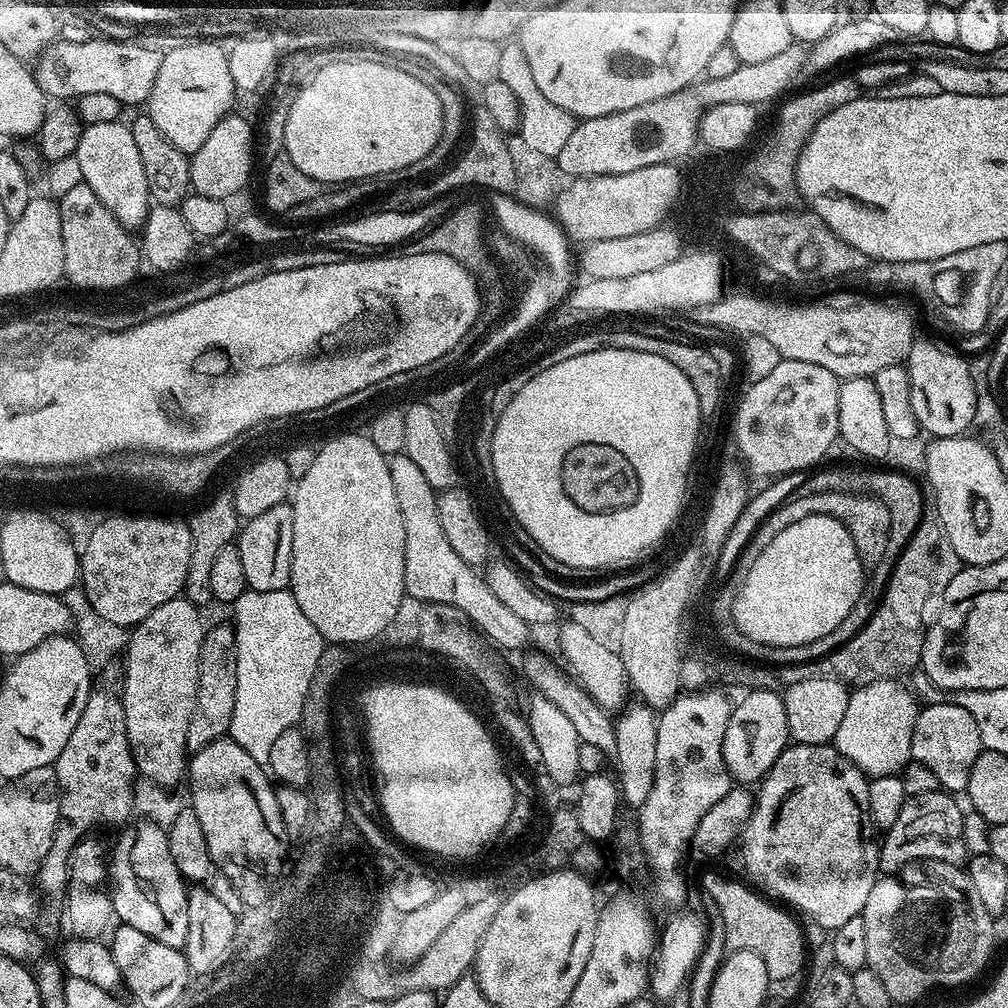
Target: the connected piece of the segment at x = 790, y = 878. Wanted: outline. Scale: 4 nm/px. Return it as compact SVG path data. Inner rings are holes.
M789 743L772 769L759 781L754 792L752 813L740 834L738 849L744 859L744 868L748 871L747 879L769 897L777 901L785 900L780 901L785 905L793 904L805 917L820 922L829 930L861 915L866 906L866 898L870 898L870 890L878 879L877 853L868 852L868 782L869 777L858 766L851 764L832 744Z

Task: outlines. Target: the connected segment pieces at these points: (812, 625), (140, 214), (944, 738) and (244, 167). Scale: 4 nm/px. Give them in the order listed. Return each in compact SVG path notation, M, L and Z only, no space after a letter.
M804 520L804 524L796 524L796 528L788 528L788 532L784 532L784 536L780 536L780 540L776 540L776 544L772 544L772 548L764 552L764 556L760 556L760 564L752 568L751 575L739 581L732 616L735 631L754 642L770 646L802 646L802 642L814 642L814 638L822 638L822 634L830 634L834 626L839 626L842 618L846 618L846 614L850 614L850 610L854 610L854 606L861 603L864 594L866 566L864 570L864 564L860 561L860 552L856 548L859 548L858 542L848 533L848 527L842 521L839 524L832 524L832 520Z
M120 120L87 125L80 136L75 157L78 166L82 166L83 183L88 184L90 190L94 190L94 194L98 194L100 201L114 214L114 218L118 218L121 226L129 230L143 229L144 220L148 217L150 197L146 182L146 170L142 170L142 157L138 154L138 145L134 142L131 127Z
M951 702L921 707L914 722L912 760L932 769L937 785L949 794L963 793L968 786L972 763L982 751L974 718L962 706Z
M236 115L224 116L210 132L210 138L202 142L202 150L191 153L192 192L223 200L235 191L245 191L249 187L248 179L252 176L252 124L246 117Z

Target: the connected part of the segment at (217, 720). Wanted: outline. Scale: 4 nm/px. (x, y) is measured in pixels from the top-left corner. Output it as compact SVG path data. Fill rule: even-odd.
M231 623L216 624L213 628L211 625L205 631L198 682L196 711L192 714L190 730L186 730L186 746L192 754L210 746L210 742L225 739L230 730L230 718L234 714L234 694L238 694L236 630Z

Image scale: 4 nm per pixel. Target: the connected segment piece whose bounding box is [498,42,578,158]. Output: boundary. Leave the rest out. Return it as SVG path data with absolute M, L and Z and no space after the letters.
M517 42L510 43L502 46L498 79L512 90L519 104L518 133L523 140L523 147L540 152L545 158L556 158L574 132L578 120L569 112L551 104L538 90L521 46Z

